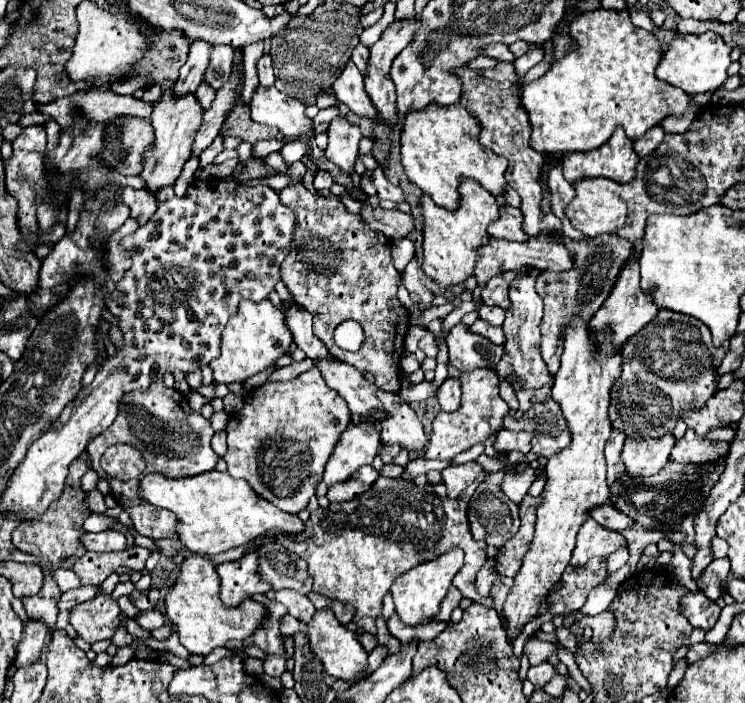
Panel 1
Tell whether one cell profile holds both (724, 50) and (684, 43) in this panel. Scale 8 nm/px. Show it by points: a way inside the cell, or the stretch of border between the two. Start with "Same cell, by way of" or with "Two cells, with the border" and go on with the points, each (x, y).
Same cell, by way of (718, 56), (708, 58), (693, 54)

